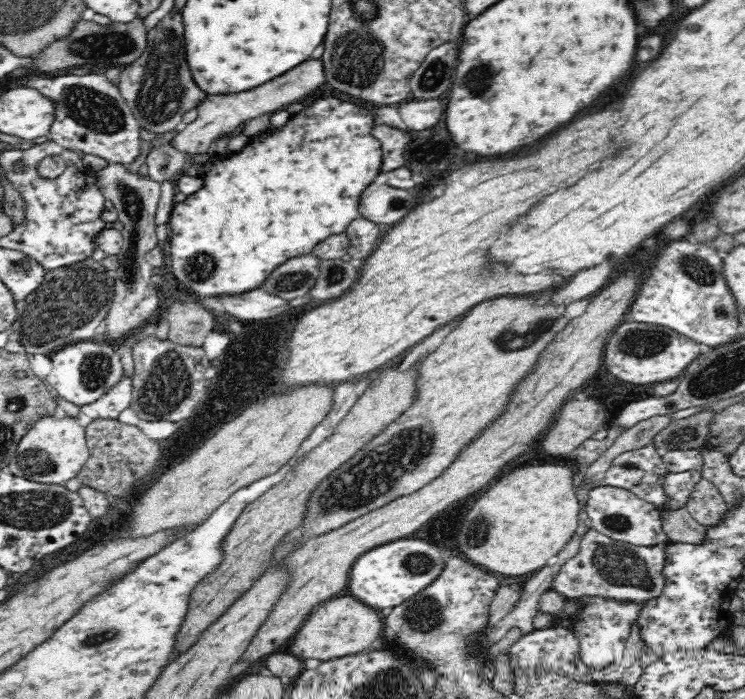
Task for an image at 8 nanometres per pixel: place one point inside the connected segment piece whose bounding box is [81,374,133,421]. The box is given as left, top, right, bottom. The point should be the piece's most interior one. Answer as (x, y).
(118, 398)

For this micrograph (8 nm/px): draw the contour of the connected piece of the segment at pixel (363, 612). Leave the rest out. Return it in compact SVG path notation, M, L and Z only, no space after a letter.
M342 596L336 600L322 602L318 610L314 610L314 614L302 624L300 632L294 636L290 652L300 658L318 658L318 660L358 654L370 648L374 640L380 638L382 630L384 630L382 618L370 606L364 606L362 602L352 597Z

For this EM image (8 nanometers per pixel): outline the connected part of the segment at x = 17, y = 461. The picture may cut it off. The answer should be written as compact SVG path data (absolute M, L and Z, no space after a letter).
M62 412L46 414L36 420L18 443L15 455L10 459L8 470L14 476L21 476L42 484L64 484L76 478L90 456L85 428L76 418Z

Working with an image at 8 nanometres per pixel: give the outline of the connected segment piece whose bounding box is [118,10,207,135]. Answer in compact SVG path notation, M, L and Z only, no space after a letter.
M172 10L148 30L147 47L142 56L131 62L119 76L119 91L128 101L139 125L156 135L178 130L183 125L184 113L197 108L207 95L192 78L183 34L182 12L178 14Z

